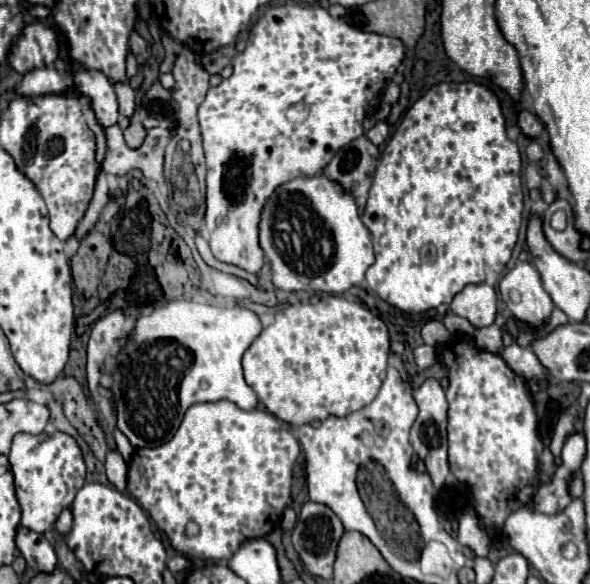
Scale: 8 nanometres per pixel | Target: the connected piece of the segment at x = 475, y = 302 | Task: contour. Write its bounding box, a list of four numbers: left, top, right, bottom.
[451,283,497,327]

